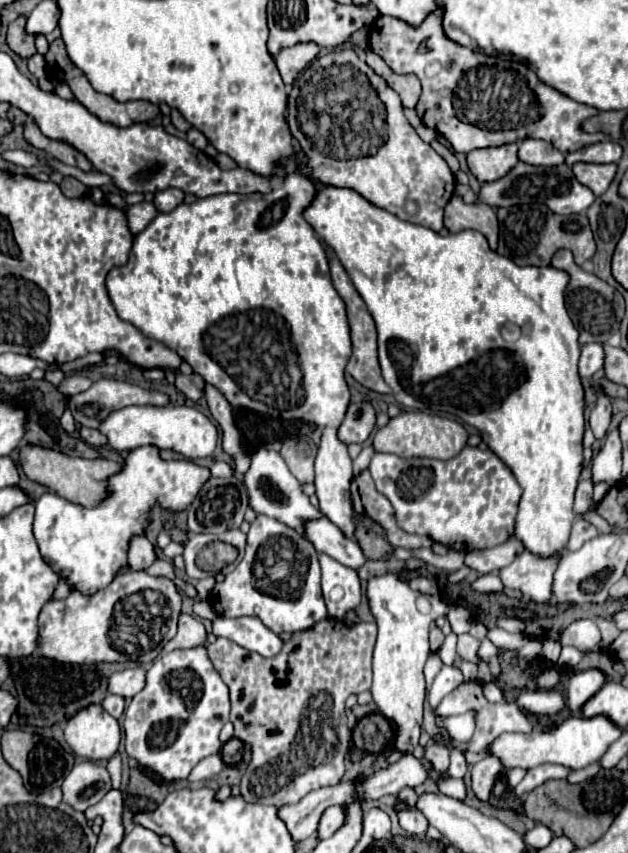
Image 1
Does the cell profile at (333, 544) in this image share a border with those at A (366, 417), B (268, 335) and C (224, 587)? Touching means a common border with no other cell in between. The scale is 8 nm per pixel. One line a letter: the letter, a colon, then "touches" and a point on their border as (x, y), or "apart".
A: apart
B: touches (338, 528)
C: touches (310, 543)

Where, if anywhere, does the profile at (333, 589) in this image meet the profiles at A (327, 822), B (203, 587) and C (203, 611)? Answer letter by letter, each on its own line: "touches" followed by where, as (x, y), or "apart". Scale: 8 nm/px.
A: apart
B: apart
C: apart

